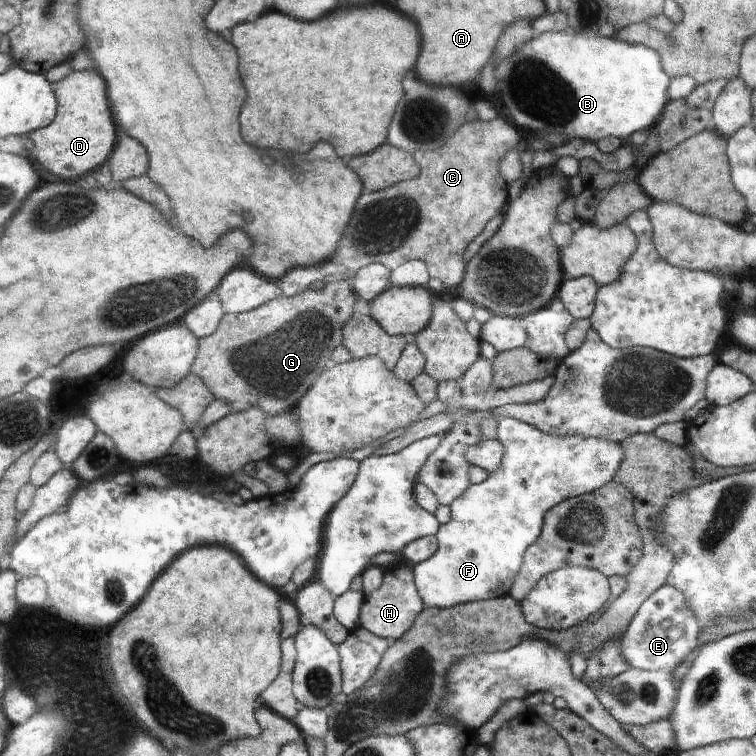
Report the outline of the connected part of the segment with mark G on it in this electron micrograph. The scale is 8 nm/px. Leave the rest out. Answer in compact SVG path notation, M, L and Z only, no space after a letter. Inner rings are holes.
M350 277L328 283L322 291L309 289L294 297L279 297L248 313L226 313L216 331L211 336L201 338L201 352L194 364L193 374L203 379L215 400L229 405L230 412L257 407L274 415L296 409L306 392L321 377L320 374L336 365L332 354L344 344L344 329L353 317L356 300L353 278Z

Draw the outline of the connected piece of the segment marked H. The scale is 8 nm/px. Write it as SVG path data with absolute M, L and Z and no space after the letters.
M403 560L395 565L392 572L383 574L383 582L378 590L366 596L361 607L360 626L378 637L391 642L397 641L413 627L413 623L425 608L424 600L417 591L416 580L413 579L412 566Z

